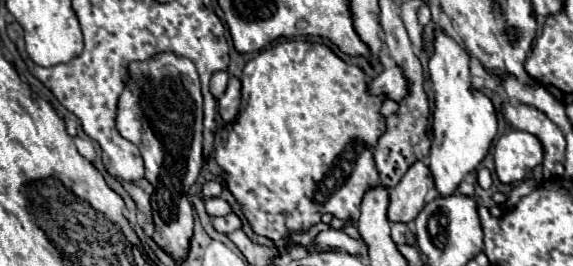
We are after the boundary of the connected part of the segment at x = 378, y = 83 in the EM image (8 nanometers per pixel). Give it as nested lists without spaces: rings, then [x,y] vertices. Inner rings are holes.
[[[384,42],[379,56],[384,66],[383,73],[377,75],[375,79],[371,79],[367,89],[371,95],[385,95],[387,99],[393,99],[399,103],[407,95],[407,81],[403,77],[403,71],[397,67],[389,55],[387,45]]]

